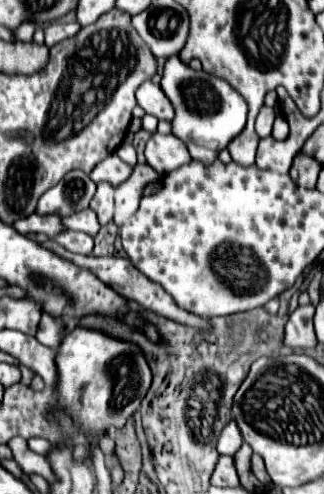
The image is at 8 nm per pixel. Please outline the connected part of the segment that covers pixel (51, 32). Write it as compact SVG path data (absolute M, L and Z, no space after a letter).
M52 22L52 24L48 24L48 26L44 28L44 36L46 36L46 46L48 46L48 48L52 48L54 44L58 44L58 42L62 42L62 40L66 40L66 38L74 36L74 34L76 34L78 30L80 30L80 26L78 26L76 22L72 22L72 24Z

